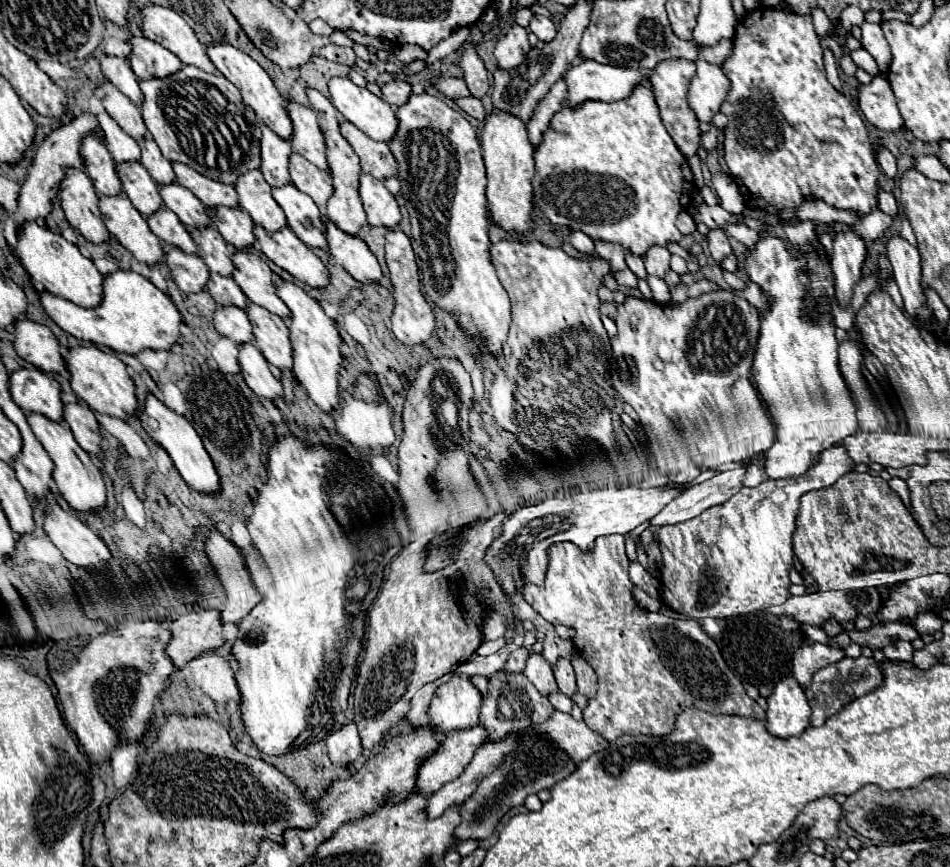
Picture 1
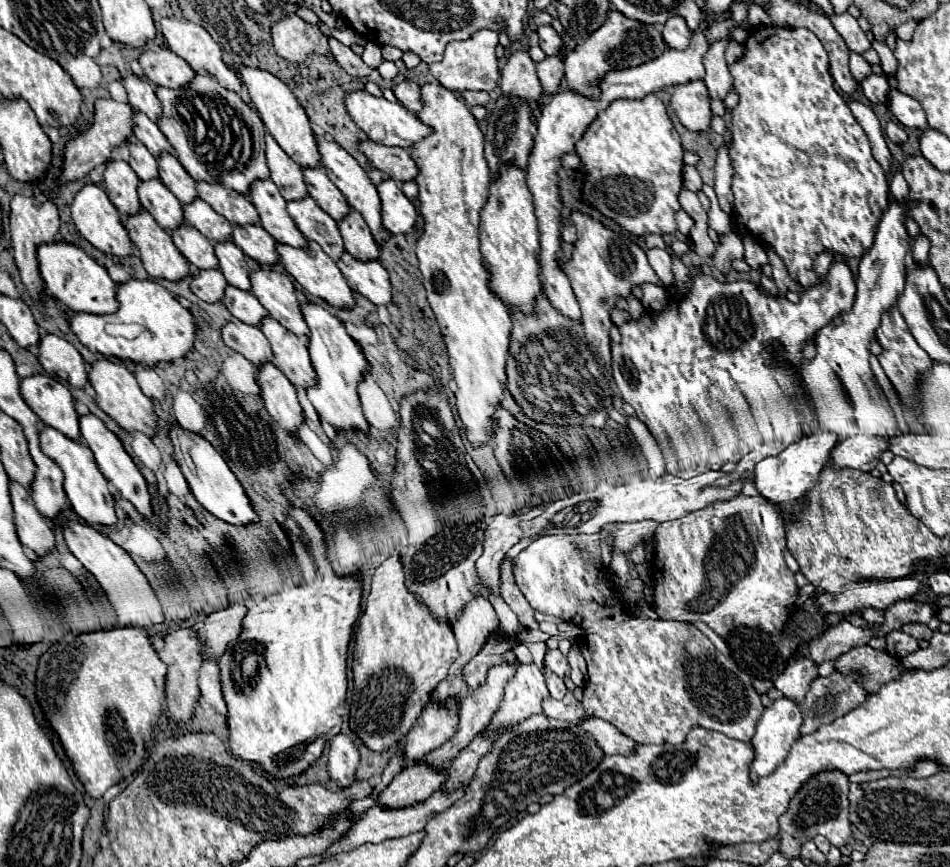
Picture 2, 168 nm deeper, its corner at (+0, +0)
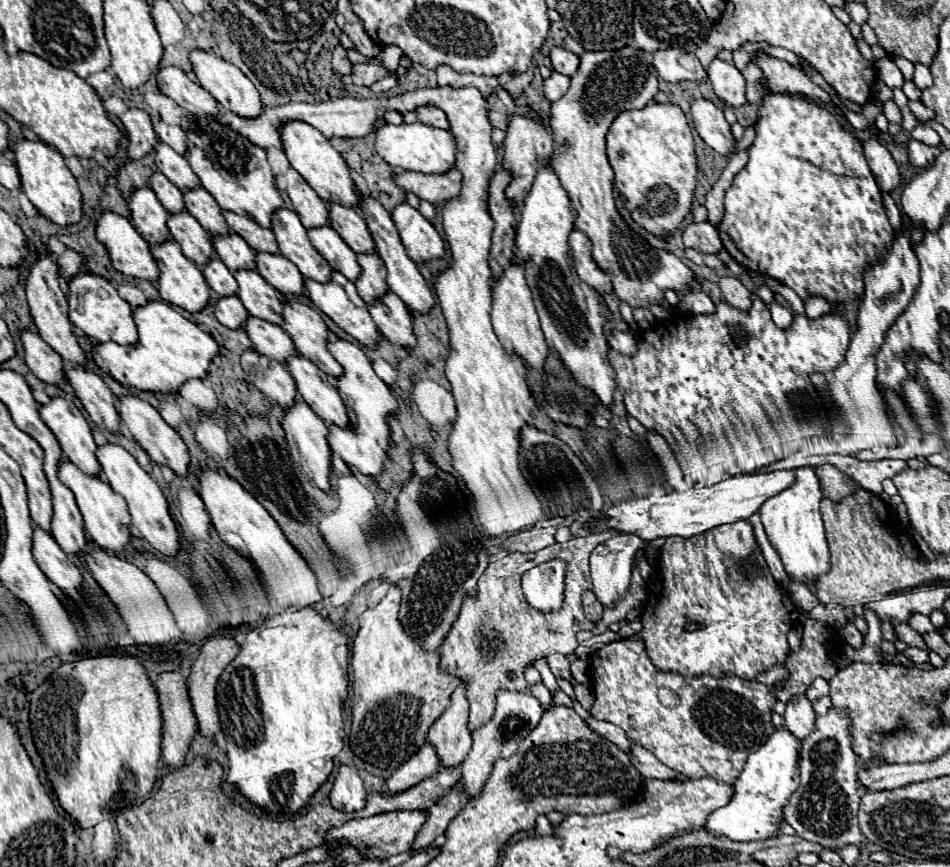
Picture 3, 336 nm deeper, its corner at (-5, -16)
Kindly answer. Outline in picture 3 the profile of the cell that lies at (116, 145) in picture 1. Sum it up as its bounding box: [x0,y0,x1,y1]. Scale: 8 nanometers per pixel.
[150,172,184,214]

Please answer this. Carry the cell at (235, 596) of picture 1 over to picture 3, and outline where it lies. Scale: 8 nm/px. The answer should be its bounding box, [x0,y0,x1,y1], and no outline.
[186,638,238,740]

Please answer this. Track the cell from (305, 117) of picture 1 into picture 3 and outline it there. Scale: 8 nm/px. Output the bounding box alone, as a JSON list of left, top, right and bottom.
[360,196,436,316]

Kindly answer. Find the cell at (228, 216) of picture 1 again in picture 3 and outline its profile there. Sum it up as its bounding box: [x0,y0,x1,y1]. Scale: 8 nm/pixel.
[256,254,304,296]

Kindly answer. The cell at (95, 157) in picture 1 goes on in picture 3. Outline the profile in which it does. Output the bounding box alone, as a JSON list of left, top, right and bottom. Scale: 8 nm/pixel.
[128,188,172,246]

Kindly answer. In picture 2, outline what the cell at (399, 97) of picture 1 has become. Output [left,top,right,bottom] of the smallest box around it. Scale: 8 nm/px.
[393,80,421,112]

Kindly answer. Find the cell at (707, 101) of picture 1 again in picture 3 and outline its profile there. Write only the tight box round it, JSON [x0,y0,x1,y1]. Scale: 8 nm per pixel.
[708,58,746,108]

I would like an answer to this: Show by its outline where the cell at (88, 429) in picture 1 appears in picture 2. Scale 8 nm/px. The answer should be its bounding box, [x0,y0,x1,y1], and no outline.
[79,414,151,516]

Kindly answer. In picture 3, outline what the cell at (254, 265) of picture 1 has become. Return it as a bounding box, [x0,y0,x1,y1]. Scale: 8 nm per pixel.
[284,300,342,378]

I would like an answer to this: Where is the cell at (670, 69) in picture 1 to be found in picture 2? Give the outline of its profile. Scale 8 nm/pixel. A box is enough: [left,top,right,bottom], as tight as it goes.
[671,80,711,132]

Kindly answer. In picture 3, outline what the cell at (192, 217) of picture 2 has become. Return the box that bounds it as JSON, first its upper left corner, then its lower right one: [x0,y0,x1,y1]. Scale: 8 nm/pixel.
[214,232,256,272]

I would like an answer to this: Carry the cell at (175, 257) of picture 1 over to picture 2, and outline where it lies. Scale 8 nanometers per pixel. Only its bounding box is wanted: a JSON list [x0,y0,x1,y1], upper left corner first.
[191,268,227,302]

